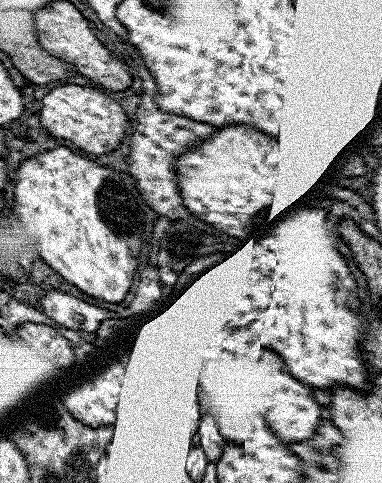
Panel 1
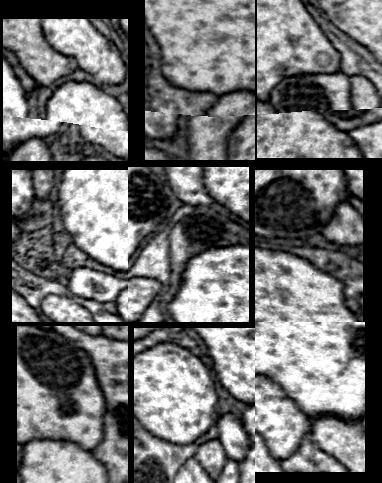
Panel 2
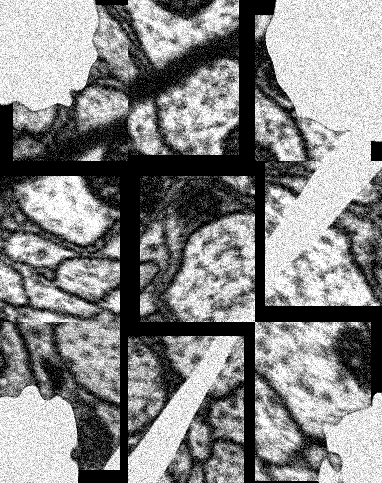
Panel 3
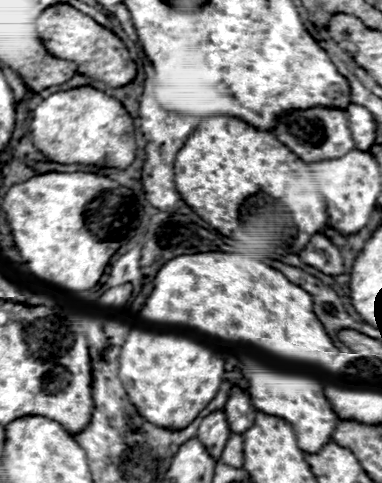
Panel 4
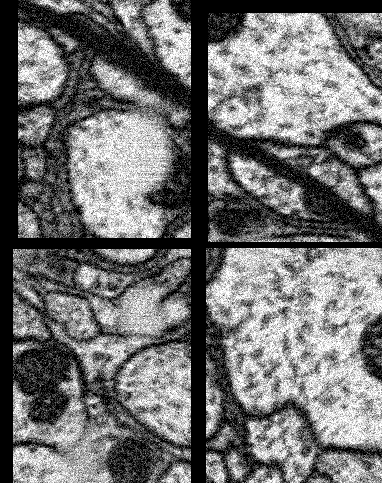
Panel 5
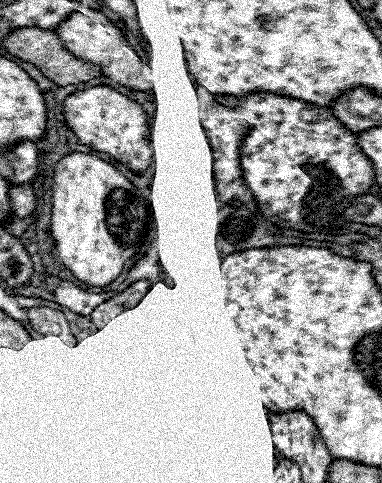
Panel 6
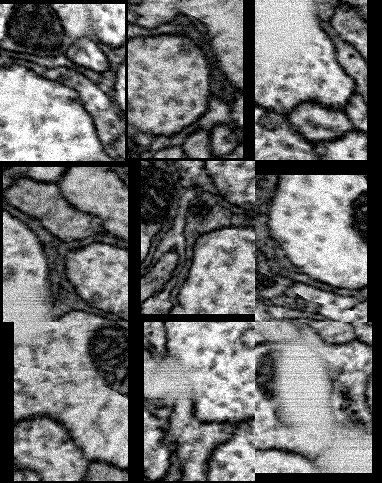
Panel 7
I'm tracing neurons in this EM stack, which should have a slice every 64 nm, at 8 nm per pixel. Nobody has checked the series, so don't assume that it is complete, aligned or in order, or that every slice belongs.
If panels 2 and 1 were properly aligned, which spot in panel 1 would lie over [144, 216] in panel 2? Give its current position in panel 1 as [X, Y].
[129, 239]

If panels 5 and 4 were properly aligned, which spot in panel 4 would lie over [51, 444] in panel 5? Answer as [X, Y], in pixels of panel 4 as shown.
[60, 425]

